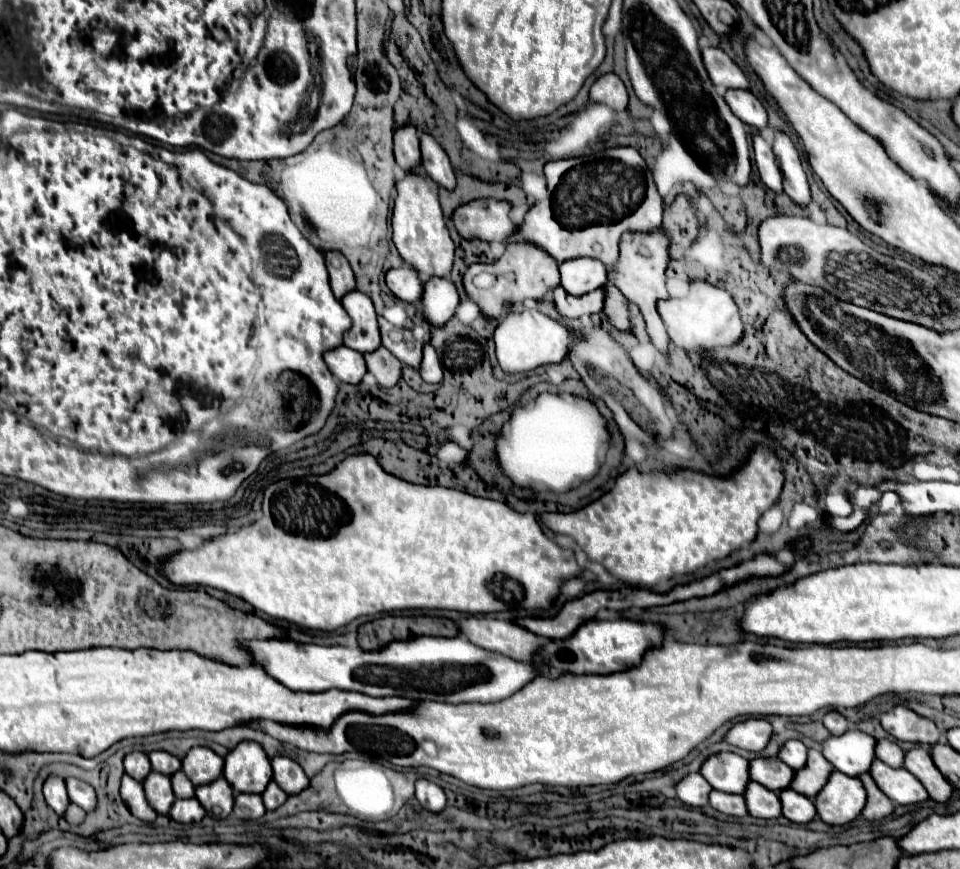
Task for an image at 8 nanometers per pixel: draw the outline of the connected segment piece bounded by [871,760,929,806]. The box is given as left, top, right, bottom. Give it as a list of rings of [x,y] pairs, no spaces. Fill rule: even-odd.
[[[873,760],[871,776],[875,778],[881,792],[901,806],[919,804],[929,798],[925,786],[905,768],[891,768],[881,760]]]

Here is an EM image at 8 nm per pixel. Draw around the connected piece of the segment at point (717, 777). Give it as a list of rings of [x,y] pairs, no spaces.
[[[721,752],[707,758],[701,774],[715,790],[731,794],[743,794],[745,786],[751,782],[749,760],[733,752]]]

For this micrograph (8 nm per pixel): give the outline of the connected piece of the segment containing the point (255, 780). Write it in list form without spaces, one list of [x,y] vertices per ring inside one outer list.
[[[241,742],[225,756],[223,778],[235,792],[261,794],[273,778],[265,750],[257,742]]]

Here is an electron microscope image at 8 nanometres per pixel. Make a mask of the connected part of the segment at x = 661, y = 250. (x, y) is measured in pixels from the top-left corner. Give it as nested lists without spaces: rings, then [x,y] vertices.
[[[663,230],[655,232],[625,232],[619,242],[619,262],[609,266],[609,282],[621,290],[621,294],[635,302],[647,322],[647,332],[651,336],[651,342],[657,346],[659,352],[667,352],[669,336],[665,330],[665,324],[661,316],[657,314],[657,302],[669,298],[665,288],[665,270],[669,266],[669,236]]]

